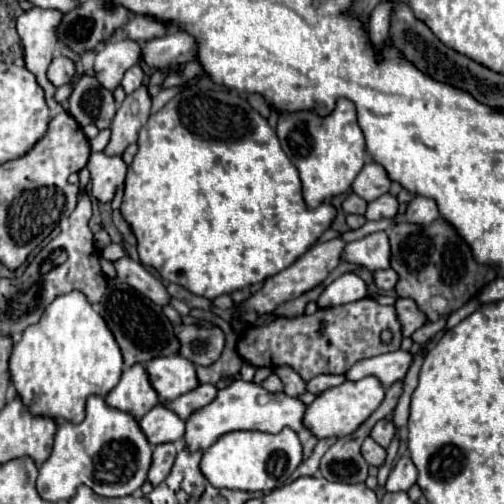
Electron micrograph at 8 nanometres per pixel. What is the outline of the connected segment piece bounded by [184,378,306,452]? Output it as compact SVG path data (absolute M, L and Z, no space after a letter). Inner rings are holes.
M238 378L232 384L228 384L226 388L220 388L216 398L210 404L194 410L188 416L184 446L190 452L206 450L226 432L238 432L238 430L258 430L258 432L276 434L288 426L288 428L300 432L304 428L302 426L304 410L306 410L306 406L298 398L290 398L284 392L272 394L272 392L264 390L262 386L256 386L254 382L244 382L242 378Z

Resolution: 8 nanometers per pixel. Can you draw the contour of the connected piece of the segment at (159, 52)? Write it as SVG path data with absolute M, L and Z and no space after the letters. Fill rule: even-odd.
M168 32L142 46L142 60L156 70L170 70L194 58L194 38L186 32Z

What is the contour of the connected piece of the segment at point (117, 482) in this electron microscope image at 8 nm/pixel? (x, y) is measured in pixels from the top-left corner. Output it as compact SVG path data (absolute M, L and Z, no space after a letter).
M90 396L84 422L62 422L58 426L52 454L40 468L36 490L40 498L48 502L70 500L80 484L86 484L98 496L106 498L130 496L146 482L150 454L152 446L144 434L140 434L140 426L130 414L106 406L102 396Z

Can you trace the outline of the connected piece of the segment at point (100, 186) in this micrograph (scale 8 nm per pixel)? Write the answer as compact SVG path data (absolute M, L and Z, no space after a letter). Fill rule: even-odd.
M94 152L86 168L90 170L92 194L98 198L98 202L112 202L114 194L126 178L126 164L122 162L122 156L106 156L102 152Z

